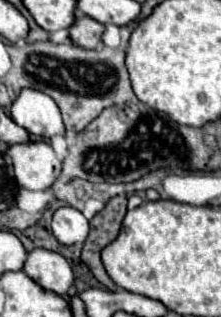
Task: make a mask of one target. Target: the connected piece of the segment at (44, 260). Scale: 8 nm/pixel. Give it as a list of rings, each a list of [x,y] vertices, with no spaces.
[[[33,249],[25,261],[23,271],[39,283],[45,291],[53,291],[61,297],[67,295],[67,289],[73,285],[73,269],[67,259],[55,251]]]

